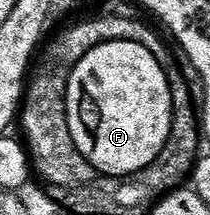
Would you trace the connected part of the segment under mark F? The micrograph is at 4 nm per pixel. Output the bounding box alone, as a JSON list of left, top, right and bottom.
[65,41,173,178]

